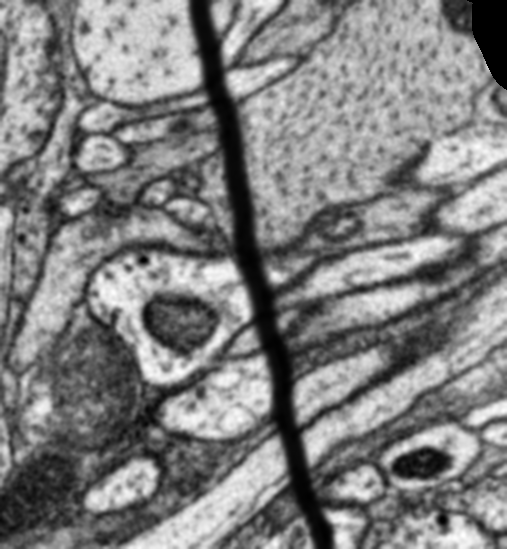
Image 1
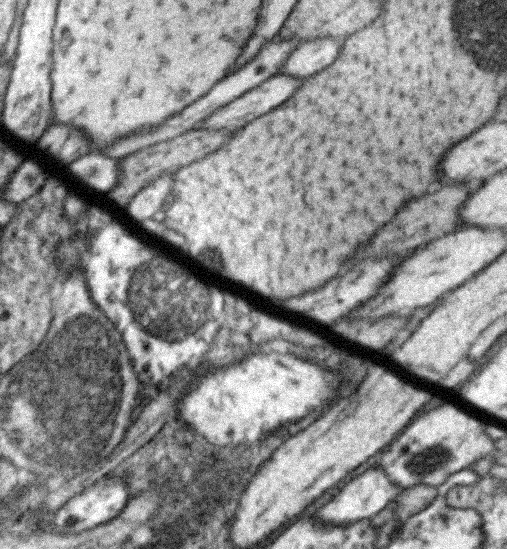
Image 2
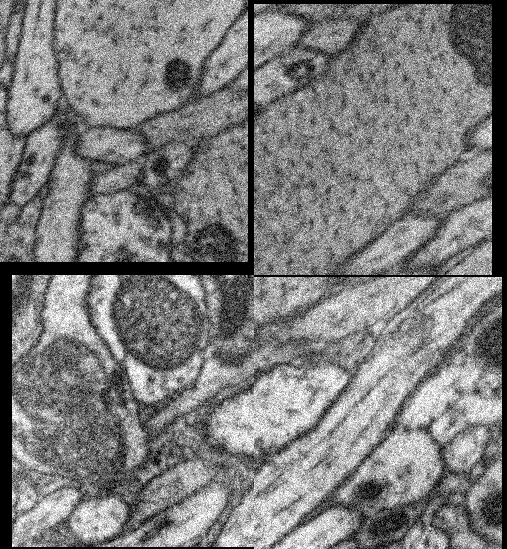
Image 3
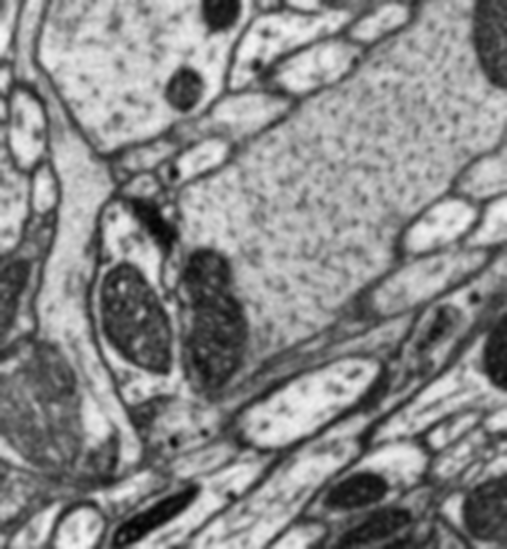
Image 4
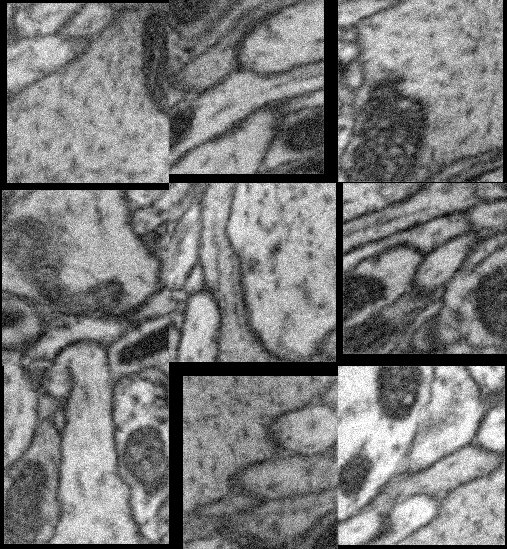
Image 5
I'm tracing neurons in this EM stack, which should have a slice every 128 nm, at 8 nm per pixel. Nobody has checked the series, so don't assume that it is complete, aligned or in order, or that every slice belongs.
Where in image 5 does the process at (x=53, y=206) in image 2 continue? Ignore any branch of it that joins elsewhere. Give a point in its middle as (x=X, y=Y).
(x=23, y=514)

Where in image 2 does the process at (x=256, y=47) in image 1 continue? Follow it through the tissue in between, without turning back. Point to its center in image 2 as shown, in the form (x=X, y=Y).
(x=333, y=8)

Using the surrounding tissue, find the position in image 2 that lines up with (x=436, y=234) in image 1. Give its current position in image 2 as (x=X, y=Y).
(x=426, y=245)

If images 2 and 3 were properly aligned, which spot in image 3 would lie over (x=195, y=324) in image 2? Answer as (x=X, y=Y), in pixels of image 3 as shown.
(x=186, y=351)

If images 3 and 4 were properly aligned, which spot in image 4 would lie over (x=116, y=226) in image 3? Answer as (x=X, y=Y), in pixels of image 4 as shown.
(x=120, y=236)

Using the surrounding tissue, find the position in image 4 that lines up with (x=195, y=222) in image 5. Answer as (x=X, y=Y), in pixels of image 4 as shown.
(x=1, y=48)

